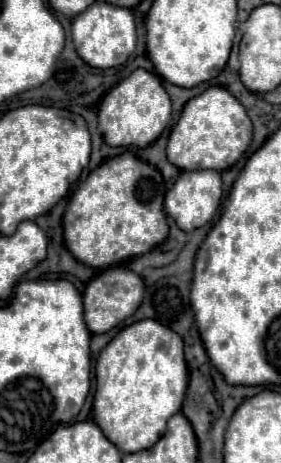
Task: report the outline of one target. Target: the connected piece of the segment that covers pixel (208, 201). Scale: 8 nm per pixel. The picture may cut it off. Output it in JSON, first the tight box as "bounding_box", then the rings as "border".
{"bounding_box":[164,169,222,233],"border":[[[210,169],[184,171],[184,173],[180,173],[174,187],[166,193],[164,209],[176,221],[176,225],[188,233],[198,227],[204,227],[206,223],[210,223],[214,219],[214,215],[220,207],[220,199],[222,199],[222,181],[220,181],[218,171],[210,171]]]}

